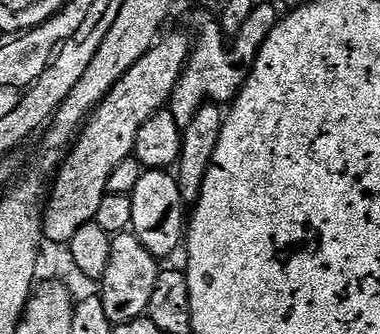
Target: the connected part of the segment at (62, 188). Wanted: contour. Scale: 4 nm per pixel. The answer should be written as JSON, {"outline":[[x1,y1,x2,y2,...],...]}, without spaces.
{"outline":[[166,34,107,93,107,97,85,120,77,142,69,148,55,172,47,195,43,235,53,243,67,245,83,225,94,222,99,213,99,201,107,193,107,181,120,163,133,155,139,129,149,118,168,104,171,93,183,73,191,54,191,39,185,35]]}

